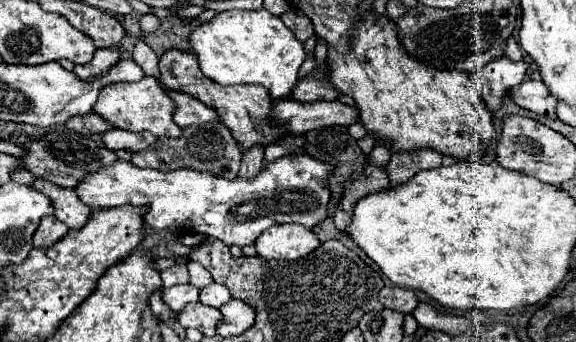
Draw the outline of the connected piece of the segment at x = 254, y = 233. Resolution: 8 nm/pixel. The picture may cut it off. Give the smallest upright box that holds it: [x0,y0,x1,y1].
[76,155,332,249]

